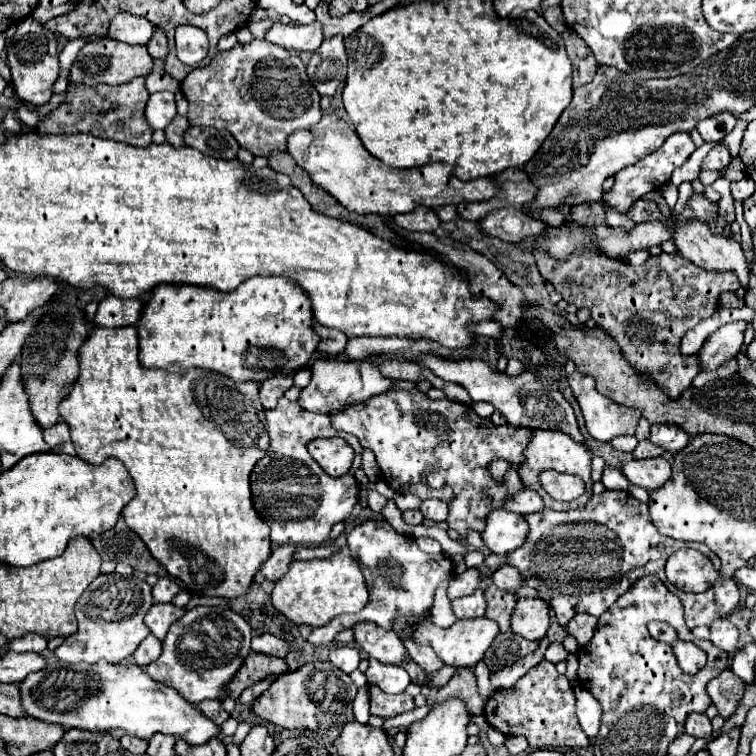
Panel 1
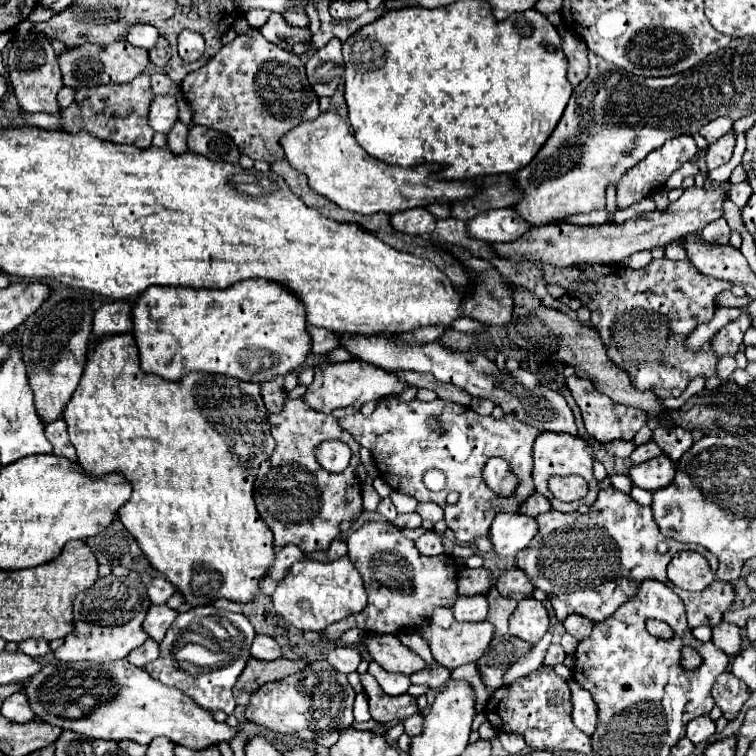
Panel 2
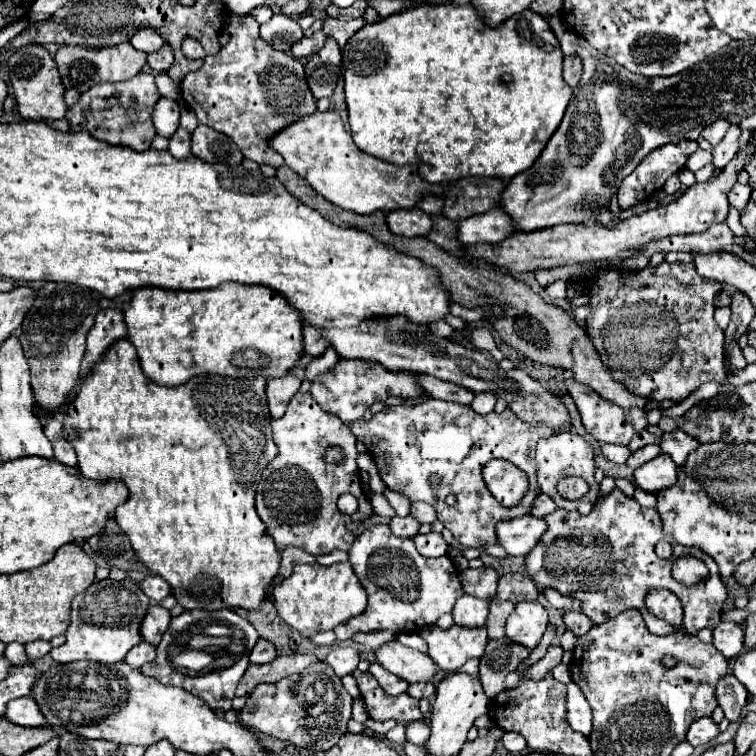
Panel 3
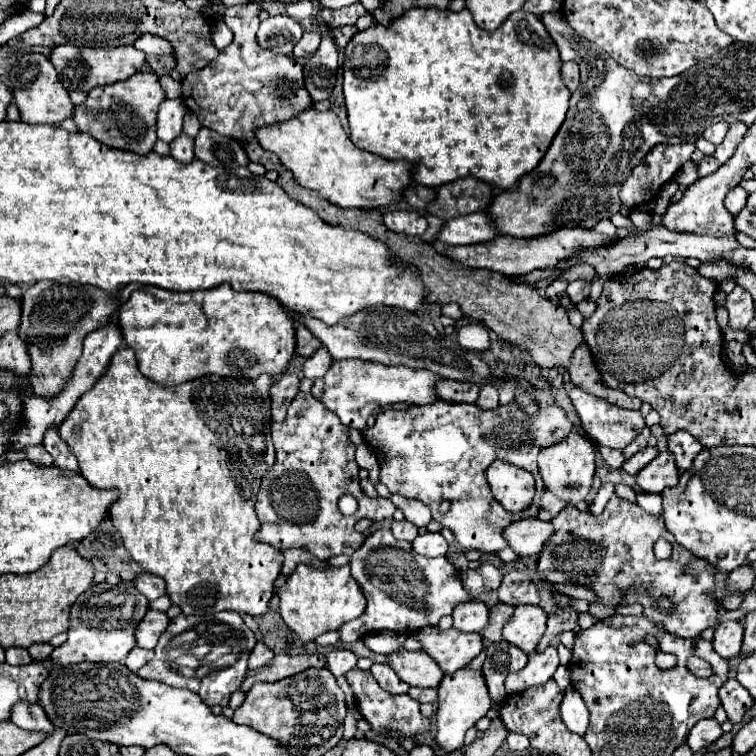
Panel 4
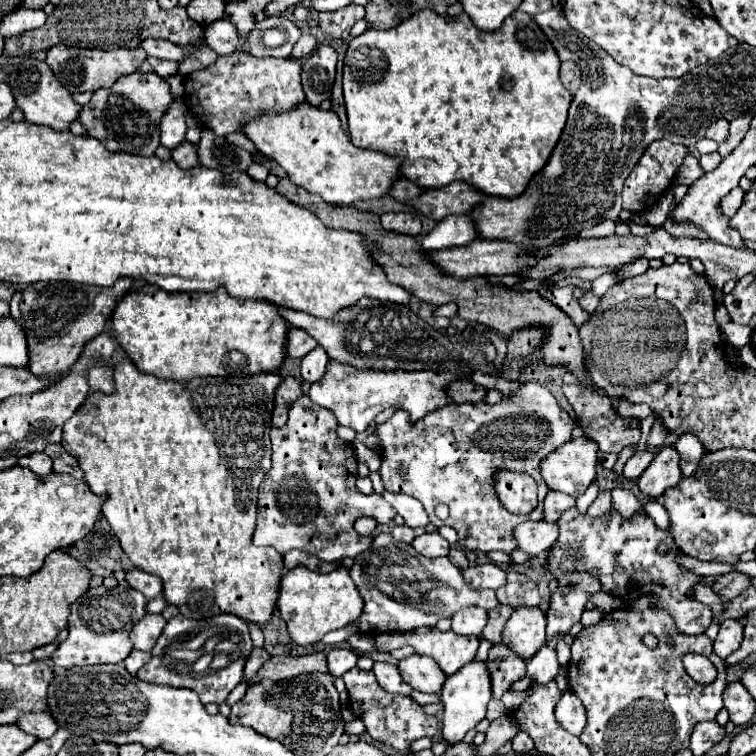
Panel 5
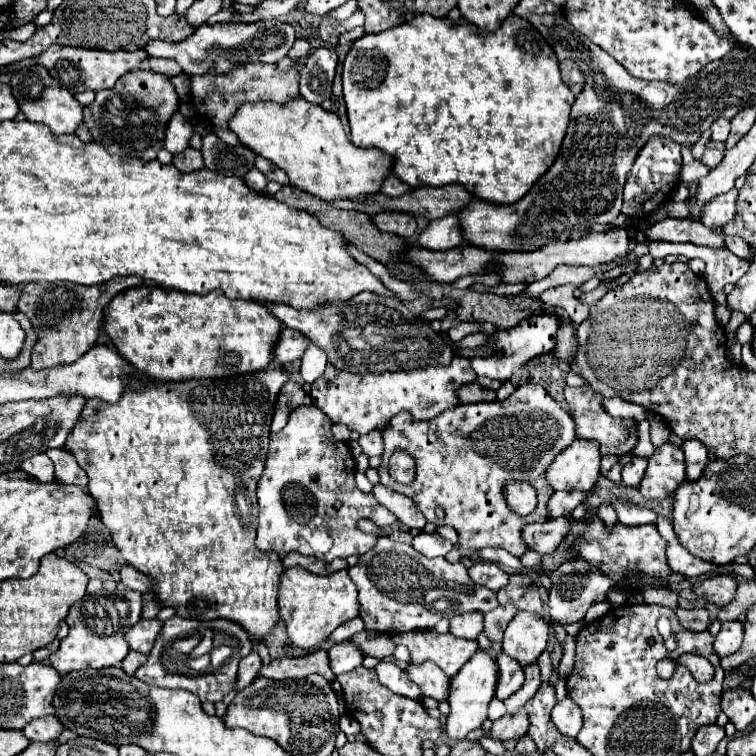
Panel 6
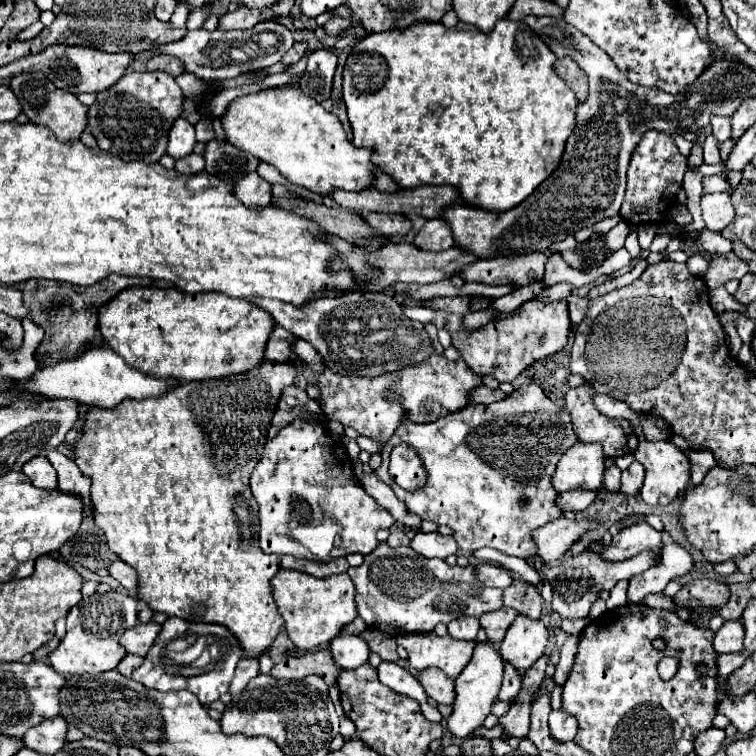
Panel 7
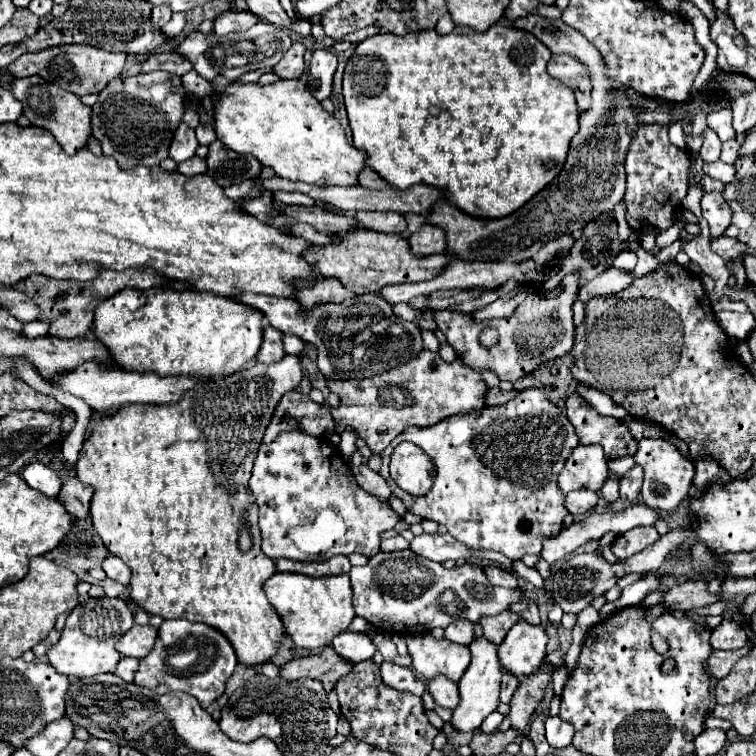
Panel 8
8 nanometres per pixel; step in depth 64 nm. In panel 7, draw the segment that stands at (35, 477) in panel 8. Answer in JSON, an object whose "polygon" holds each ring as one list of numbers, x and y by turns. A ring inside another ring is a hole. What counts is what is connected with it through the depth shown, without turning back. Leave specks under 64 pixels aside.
{"polygon":[[32,458,28,460,28,464,24,464,22,472,30,478,30,482,36,488,44,488,44,490,56,490,58,486,58,478,56,478,56,470,52,468,52,464,48,464,46,458]]}

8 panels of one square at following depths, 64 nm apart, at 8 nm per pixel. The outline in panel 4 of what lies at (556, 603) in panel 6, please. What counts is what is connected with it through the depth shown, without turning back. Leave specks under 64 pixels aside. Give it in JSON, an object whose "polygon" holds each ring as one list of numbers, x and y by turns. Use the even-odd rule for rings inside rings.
{"polygon":[[556,604,556,612,552,612,552,614,548,616,548,628,546,628,544,638,540,640,538,652,542,652,542,650,550,644,550,640,556,638,558,634,562,634,562,632,566,632,566,630,574,630,574,628,578,626,578,614,580,614,580,612,574,610,572,606,560,608,560,606]]}

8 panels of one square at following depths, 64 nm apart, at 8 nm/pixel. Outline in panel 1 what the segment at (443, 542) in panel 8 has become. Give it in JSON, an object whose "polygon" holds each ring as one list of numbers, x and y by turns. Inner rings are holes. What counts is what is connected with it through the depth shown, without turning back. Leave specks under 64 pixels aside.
{"polygon":[[418,538,416,544,418,544,418,548,420,548,422,552,428,552,428,554,438,554,438,552,442,552,440,544,438,544,436,540,432,540,432,538]]}

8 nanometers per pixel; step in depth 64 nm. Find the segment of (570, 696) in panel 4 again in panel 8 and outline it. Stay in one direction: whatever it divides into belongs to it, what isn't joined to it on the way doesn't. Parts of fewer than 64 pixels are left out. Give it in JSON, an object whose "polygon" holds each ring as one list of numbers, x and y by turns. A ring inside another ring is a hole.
{"polygon":[[558,716,546,720,546,740,552,748,564,748,572,740,572,724,564,724]]}

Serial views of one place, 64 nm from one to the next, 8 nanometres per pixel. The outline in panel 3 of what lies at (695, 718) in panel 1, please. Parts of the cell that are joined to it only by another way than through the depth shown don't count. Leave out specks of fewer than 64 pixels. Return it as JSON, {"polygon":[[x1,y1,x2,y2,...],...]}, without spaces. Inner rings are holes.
{"polygon":[[700,718,690,726,686,740,696,748,696,746,702,746,702,744,708,744,718,734,720,734,720,728,718,728,718,724,714,724,712,718]]}

